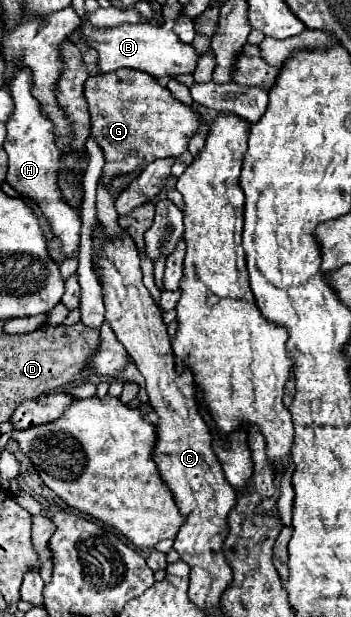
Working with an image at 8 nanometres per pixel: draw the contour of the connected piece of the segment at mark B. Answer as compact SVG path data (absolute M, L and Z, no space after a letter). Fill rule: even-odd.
M169 16L163 26L159 24L123 24L115 28L97 30L89 22L81 22L77 28L85 32L85 40L99 52L99 68L101 72L115 72L119 68L133 68L147 72L161 78L175 78L179 74L193 74L199 62L199 52L193 48L193 44L185 44L179 40L179 36L169 28Z

